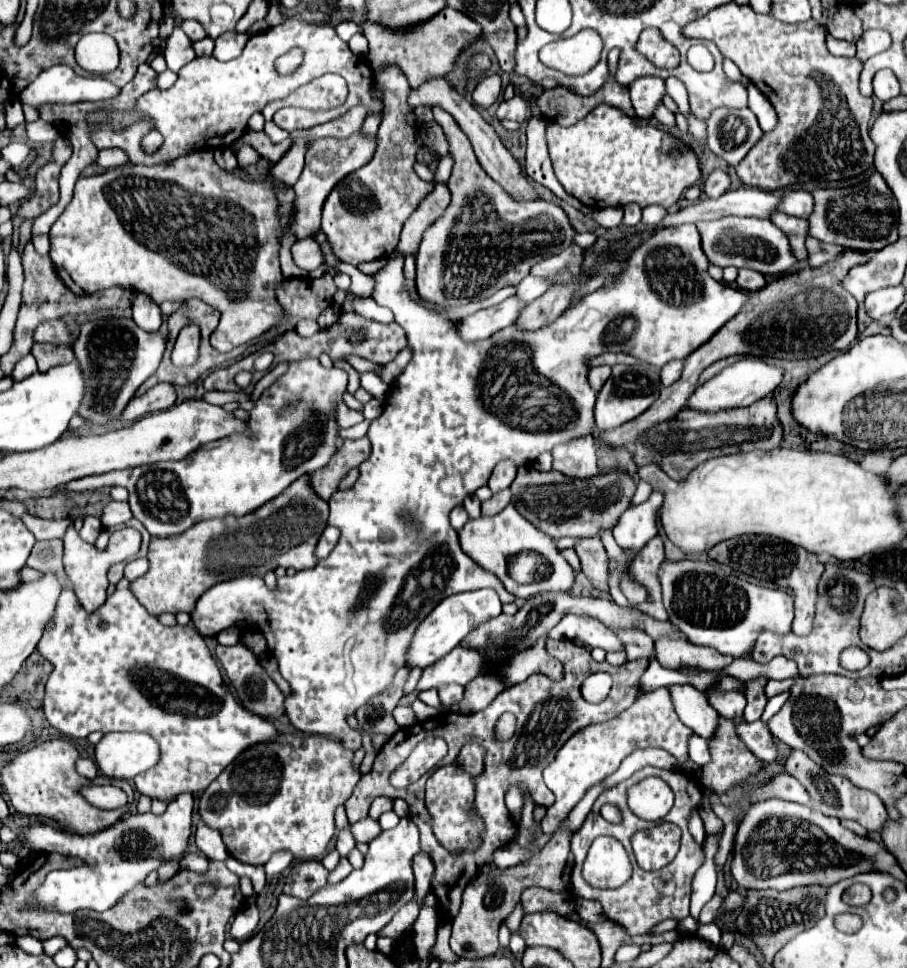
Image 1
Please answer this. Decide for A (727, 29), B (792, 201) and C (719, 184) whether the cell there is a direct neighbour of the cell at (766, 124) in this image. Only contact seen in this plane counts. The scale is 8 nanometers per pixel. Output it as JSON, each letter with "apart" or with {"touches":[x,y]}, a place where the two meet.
{"A":{"touches":[770,104]},"B":"apart","C":"apart"}

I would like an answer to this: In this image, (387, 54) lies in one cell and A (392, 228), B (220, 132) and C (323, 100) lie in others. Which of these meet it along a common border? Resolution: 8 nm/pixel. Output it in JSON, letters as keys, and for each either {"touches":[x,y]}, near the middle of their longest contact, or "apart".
{"A":{"touches":[400,72]},"B":{"touches":[360,56]},"C":"apart"}

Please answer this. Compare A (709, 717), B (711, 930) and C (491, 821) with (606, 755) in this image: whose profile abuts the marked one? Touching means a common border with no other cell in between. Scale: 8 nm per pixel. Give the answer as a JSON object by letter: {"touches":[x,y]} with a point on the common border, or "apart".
{"A":{"touches":[676,711]},"B":"apart","C":{"touches":[574,734]}}

